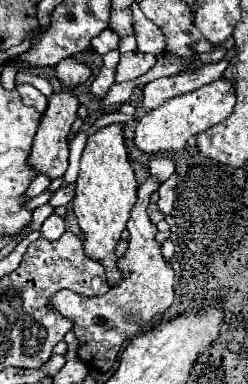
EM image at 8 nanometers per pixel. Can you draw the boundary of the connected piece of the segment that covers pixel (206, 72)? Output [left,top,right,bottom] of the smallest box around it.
[143,59,229,109]

